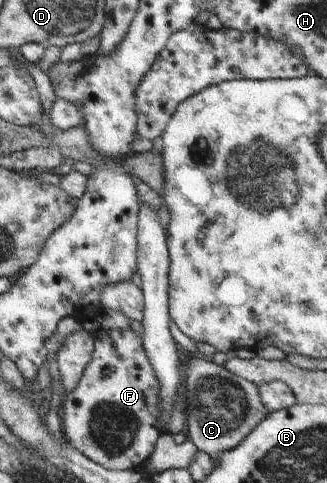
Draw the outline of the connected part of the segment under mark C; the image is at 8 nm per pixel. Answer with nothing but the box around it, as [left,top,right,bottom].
[180,354,269,457]

